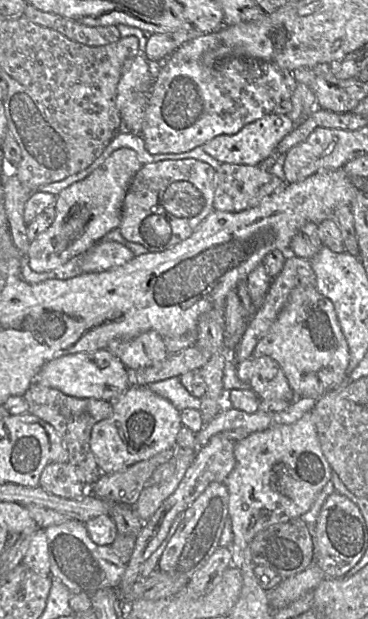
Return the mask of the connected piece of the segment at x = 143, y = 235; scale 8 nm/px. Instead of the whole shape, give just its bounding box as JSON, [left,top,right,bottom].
[118,159,216,253]

